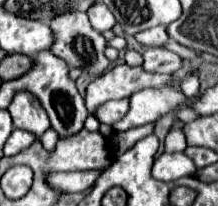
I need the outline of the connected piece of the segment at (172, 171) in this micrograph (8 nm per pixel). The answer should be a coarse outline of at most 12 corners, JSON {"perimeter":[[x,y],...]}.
{"perimeter":[[163,153],[153,163],[153,177],[173,181],[195,175],[185,153]]}

